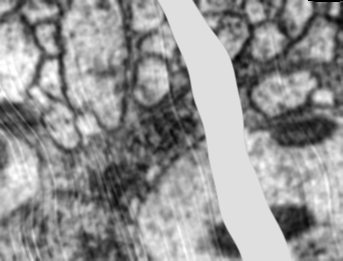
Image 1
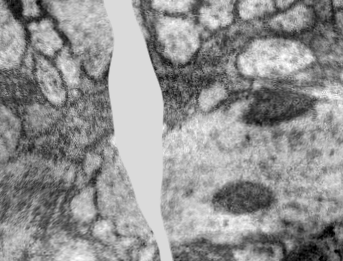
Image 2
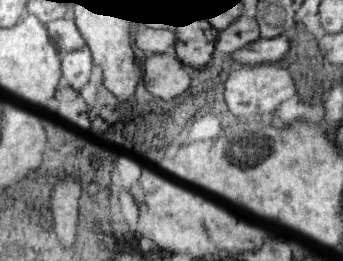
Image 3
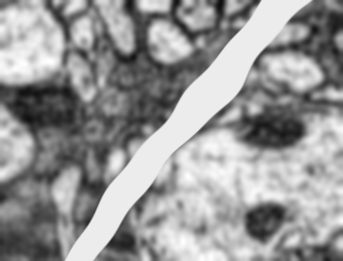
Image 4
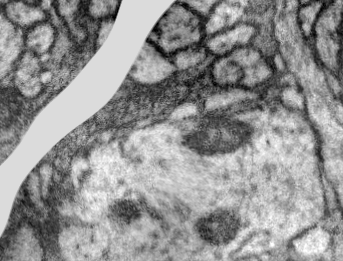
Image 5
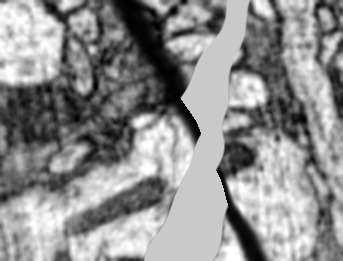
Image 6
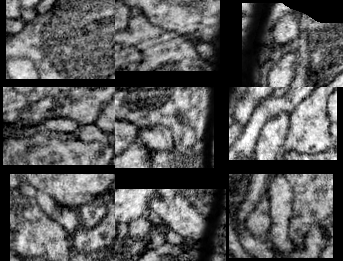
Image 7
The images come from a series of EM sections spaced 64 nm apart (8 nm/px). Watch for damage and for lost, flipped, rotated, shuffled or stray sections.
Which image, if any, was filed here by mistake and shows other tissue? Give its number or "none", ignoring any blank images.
7

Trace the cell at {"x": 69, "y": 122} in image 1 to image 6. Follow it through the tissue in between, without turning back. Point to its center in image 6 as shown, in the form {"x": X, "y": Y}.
{"x": 81, "y": 72}

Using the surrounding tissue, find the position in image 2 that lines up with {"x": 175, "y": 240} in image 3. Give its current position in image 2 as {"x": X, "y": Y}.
{"x": 136, "y": 236}

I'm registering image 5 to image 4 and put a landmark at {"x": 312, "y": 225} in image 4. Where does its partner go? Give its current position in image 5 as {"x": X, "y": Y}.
{"x": 276, "y": 228}

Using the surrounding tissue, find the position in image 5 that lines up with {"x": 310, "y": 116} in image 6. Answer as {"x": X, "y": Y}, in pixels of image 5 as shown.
{"x": 302, "y": 90}

